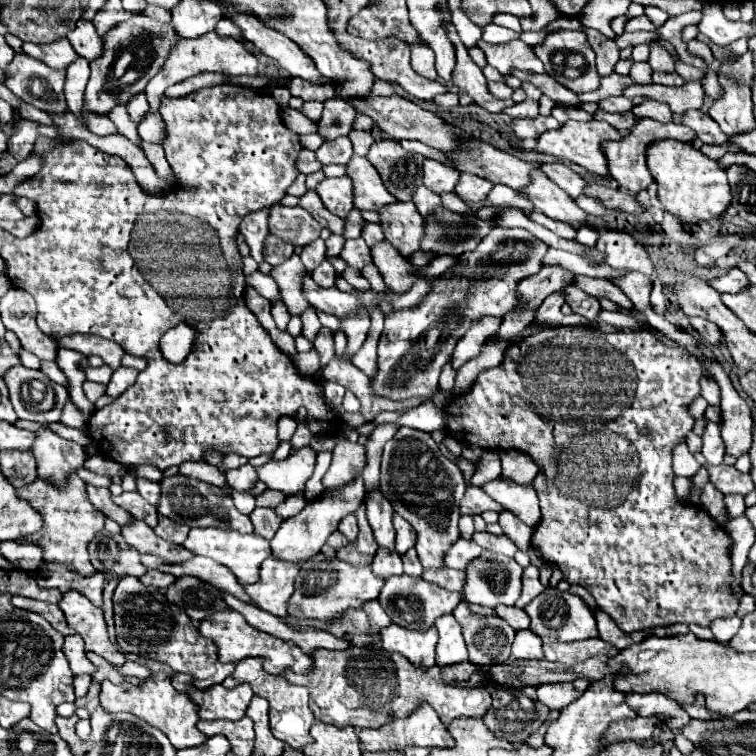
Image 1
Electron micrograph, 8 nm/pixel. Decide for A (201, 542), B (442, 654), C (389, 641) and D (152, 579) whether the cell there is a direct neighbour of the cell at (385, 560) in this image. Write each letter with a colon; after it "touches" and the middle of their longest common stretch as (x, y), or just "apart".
A: apart
B: apart
C: apart
D: apart

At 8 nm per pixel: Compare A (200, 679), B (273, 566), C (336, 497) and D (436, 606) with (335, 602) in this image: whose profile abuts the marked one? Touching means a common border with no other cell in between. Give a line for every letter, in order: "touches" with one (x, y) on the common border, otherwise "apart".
A: apart
B: touches (293, 589)
C: touches (310, 557)
D: touches (381, 589)

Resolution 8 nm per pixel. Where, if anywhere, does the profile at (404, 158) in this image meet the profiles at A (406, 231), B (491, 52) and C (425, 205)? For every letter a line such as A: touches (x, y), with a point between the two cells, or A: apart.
A: touches (402, 200)
B: apart
C: touches (415, 191)

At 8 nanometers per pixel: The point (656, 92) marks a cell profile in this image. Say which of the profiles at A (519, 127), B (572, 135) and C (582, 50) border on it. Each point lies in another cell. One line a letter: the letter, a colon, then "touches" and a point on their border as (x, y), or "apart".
A: apart
B: apart
C: apart

